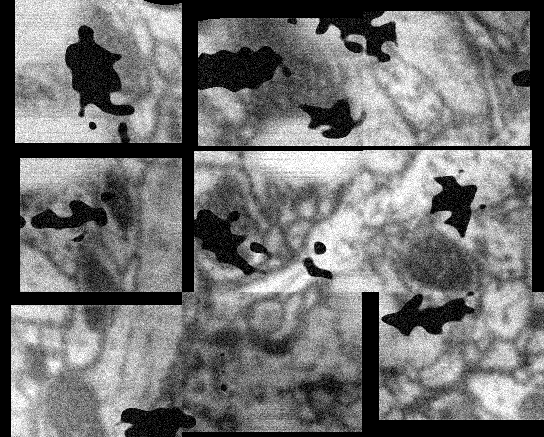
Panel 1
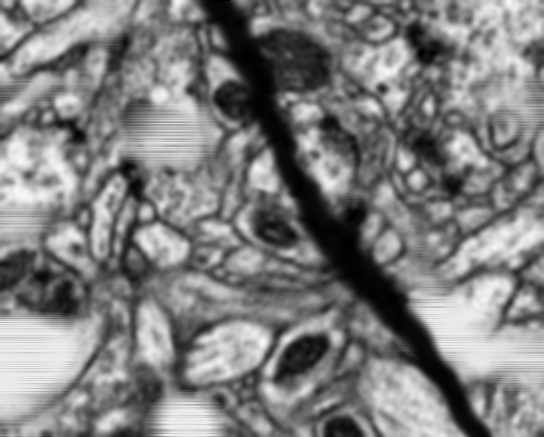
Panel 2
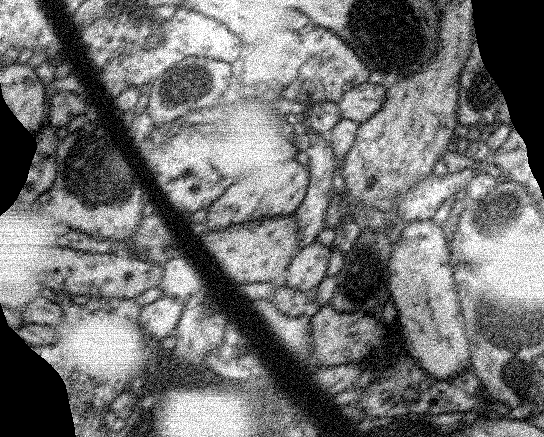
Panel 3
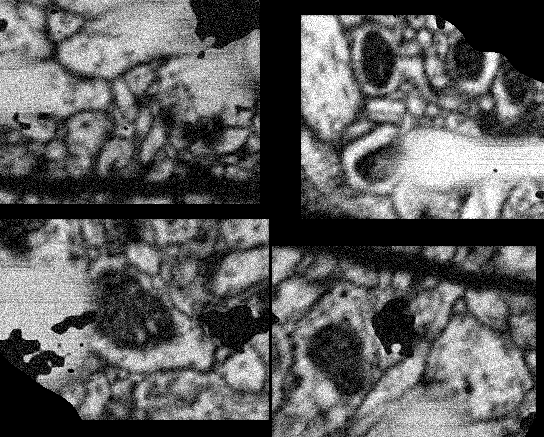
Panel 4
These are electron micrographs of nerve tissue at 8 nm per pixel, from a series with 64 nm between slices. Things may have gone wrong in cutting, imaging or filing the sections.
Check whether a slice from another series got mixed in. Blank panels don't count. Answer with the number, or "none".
1

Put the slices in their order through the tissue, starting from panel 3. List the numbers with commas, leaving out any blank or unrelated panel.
3, 4, 2

